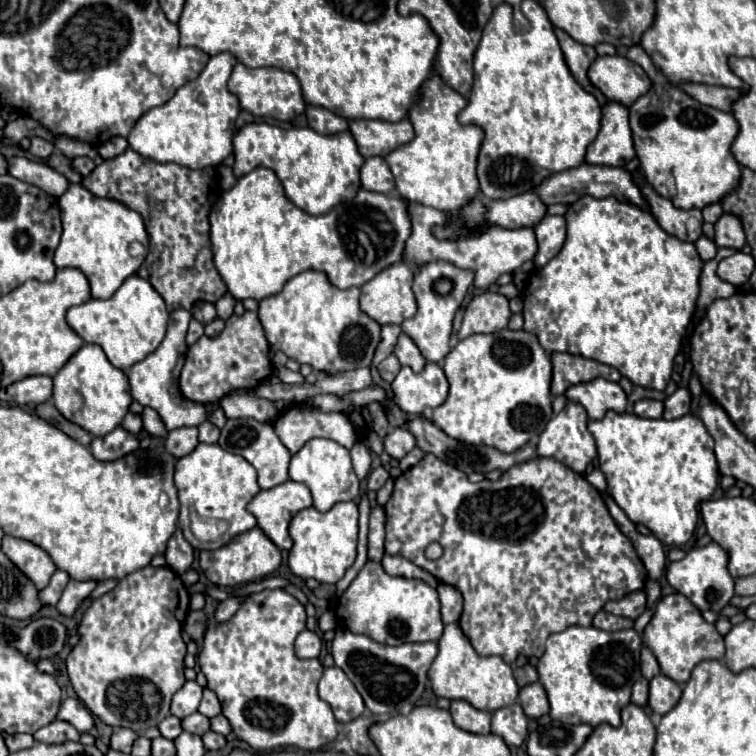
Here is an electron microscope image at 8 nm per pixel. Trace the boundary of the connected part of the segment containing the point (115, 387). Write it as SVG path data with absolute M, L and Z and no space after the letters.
M82 345L68 363L54 375L52 401L56 409L72 423L78 423L94 437L116 429L132 403L128 377L116 369L104 355L100 345Z

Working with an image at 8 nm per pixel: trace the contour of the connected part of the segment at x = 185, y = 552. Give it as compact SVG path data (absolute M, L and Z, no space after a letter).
M176 529L174 535L170 537L164 557L166 557L168 567L172 567L176 573L184 573L192 565L192 561L194 561L194 549L182 537L182 531L180 529Z

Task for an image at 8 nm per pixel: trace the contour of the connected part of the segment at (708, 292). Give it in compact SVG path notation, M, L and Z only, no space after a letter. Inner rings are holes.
M719 248L716 256L704 263L704 271L700 277L700 297L698 297L698 313L694 315L694 324L698 324L698 319L704 315L706 307L720 297L732 297L736 293L736 287L732 287L726 281L720 281L716 277L718 263L723 259L737 252L732 248Z

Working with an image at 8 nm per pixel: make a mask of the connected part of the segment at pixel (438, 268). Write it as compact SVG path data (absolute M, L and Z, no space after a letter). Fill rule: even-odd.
M432 261L428 265L424 265L420 271L416 271L412 291L418 301L418 313L402 323L402 331L416 343L416 347L420 349L420 353L426 361L436 363L436 361L444 359L446 353L450 351L448 339L452 333L452 321L454 321L454 315L456 315L458 307L462 305L464 295L470 285L472 285L472 271L458 269L452 263Z

